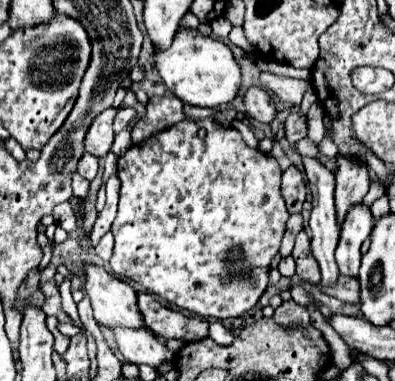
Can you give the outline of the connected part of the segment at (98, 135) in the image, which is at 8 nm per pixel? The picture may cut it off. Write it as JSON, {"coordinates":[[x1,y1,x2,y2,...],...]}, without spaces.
{"coordinates":[[107,108,103,110,89,126,87,130,87,136,83,140,85,144,85,152,93,154,93,156,107,156,111,152,111,144,113,144,113,118,115,118,115,112,113,108]]}

